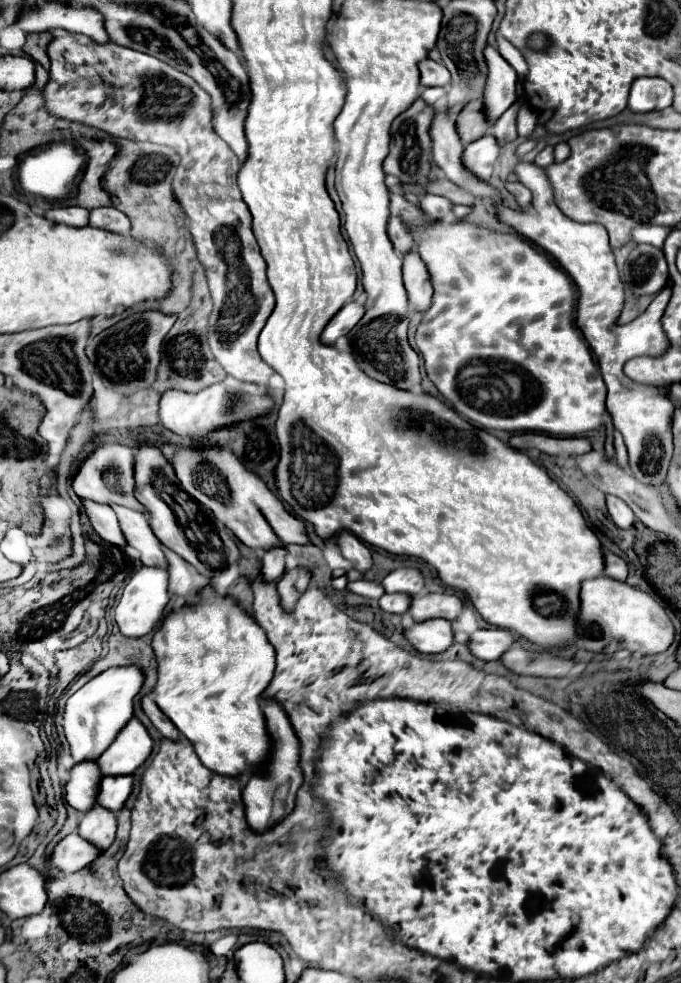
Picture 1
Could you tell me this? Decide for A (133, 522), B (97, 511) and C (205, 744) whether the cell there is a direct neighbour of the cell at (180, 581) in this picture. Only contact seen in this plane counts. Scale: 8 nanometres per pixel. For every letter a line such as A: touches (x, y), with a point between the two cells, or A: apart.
A: touches (165, 558)
B: apart
C: touches (199, 599)

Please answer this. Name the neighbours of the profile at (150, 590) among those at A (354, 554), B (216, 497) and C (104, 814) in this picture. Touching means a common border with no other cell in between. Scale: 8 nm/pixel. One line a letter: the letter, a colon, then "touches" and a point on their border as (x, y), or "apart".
A: apart
B: apart
C: apart

